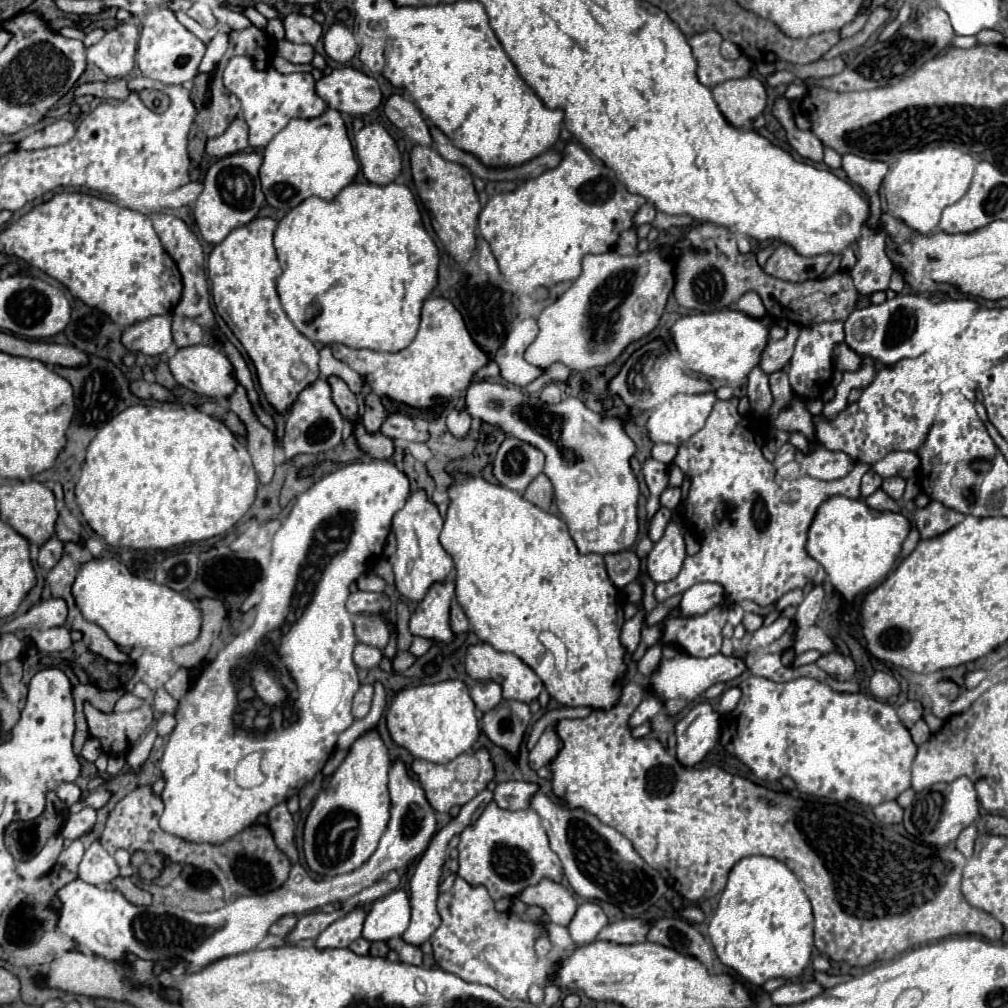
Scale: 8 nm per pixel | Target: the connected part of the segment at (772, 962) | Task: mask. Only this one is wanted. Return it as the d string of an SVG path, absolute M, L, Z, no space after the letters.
M768 856L742 858L728 876L728 884L720 896L718 908L710 920L708 936L714 944L720 962L734 970L742 980L762 986L770 978L798 978L804 974L814 946L814 918L810 900L798 880L798 876L782 862Z

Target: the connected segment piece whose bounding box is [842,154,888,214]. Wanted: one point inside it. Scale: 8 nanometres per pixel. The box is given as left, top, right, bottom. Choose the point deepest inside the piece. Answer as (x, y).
(868, 174)

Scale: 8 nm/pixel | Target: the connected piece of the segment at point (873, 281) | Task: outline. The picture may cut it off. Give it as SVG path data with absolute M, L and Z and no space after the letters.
M864 234L858 244L860 258L852 268L850 276L854 280L856 290L862 296L870 296L874 292L886 292L892 276L892 262L884 252L884 234Z

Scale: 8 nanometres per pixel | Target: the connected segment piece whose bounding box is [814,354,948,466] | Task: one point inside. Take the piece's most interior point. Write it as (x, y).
(894, 412)

